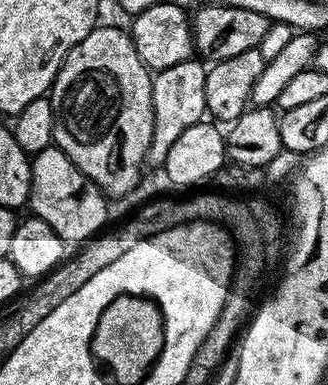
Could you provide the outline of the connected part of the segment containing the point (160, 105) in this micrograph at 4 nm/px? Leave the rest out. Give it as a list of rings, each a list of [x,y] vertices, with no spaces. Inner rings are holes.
[[[189,59],[174,63],[174,67],[159,70],[152,78],[152,102],[154,103],[154,135],[148,148],[147,164],[163,166],[170,147],[186,127],[205,120],[206,65],[203,60]],[[204,64],[204,65],[203,65]]]

